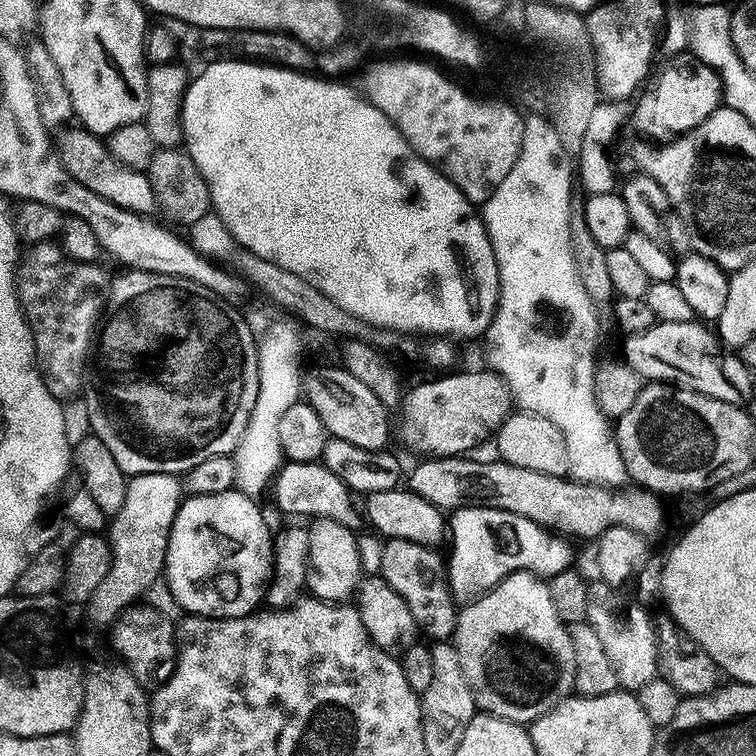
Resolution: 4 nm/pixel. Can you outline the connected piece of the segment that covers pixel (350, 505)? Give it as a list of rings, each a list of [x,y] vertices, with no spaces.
[[[315,460],[310,462],[285,462],[280,465],[276,479],[270,485],[270,497],[284,512],[292,516],[312,516],[316,520],[338,522],[353,530],[365,527],[366,517],[357,497],[331,470]]]

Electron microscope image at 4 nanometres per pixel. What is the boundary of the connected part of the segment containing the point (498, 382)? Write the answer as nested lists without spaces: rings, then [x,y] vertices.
[[[456,371],[437,375],[437,380],[424,380],[403,393],[398,407],[400,417],[395,417],[394,428],[400,431],[401,442],[410,451],[433,457],[471,453],[471,448],[478,447],[483,440],[491,441],[513,411],[512,393],[496,372]]]

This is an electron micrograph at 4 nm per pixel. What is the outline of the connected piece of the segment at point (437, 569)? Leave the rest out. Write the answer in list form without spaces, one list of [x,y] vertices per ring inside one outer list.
[[[385,539],[379,575],[390,582],[390,586],[394,586],[402,598],[406,598],[406,606],[410,606],[423,635],[425,632],[426,635],[433,636],[433,641],[444,642],[455,633],[458,601],[448,582],[445,557],[438,553],[436,548],[427,548],[418,542]]]

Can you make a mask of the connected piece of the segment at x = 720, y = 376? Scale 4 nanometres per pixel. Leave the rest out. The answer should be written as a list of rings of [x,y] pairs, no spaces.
[[[657,322],[650,330],[629,336],[623,342],[623,359],[645,382],[674,384],[727,404],[744,406],[753,399],[753,373],[748,365],[735,351],[721,344],[719,335],[703,323]]]

